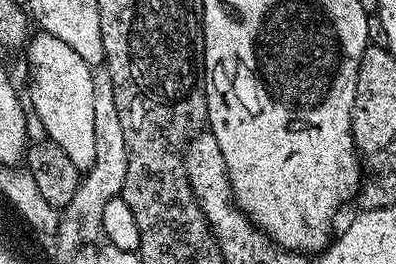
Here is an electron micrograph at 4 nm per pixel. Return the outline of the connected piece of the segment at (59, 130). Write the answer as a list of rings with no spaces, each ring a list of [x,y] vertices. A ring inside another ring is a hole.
[[[37,31],[26,46],[30,76],[29,107],[42,121],[50,139],[75,163],[80,172],[92,166],[96,154],[93,136],[93,69],[66,42],[48,32]]]

